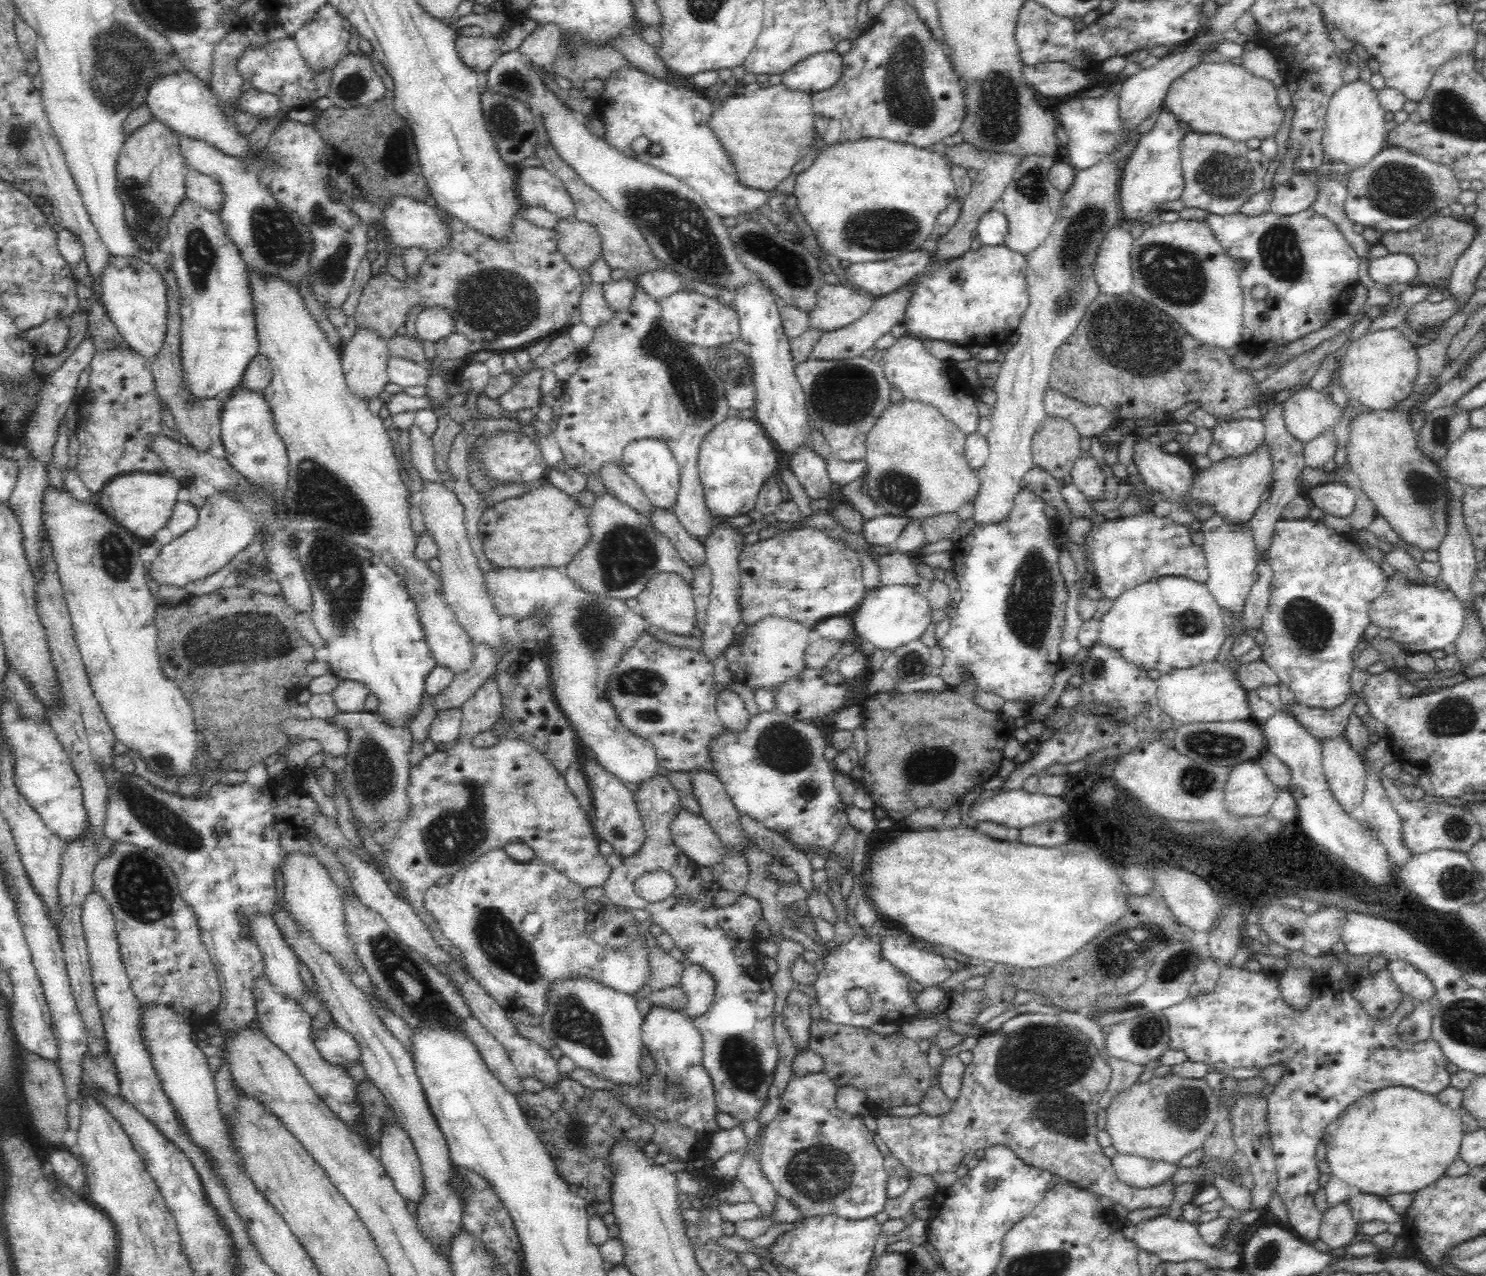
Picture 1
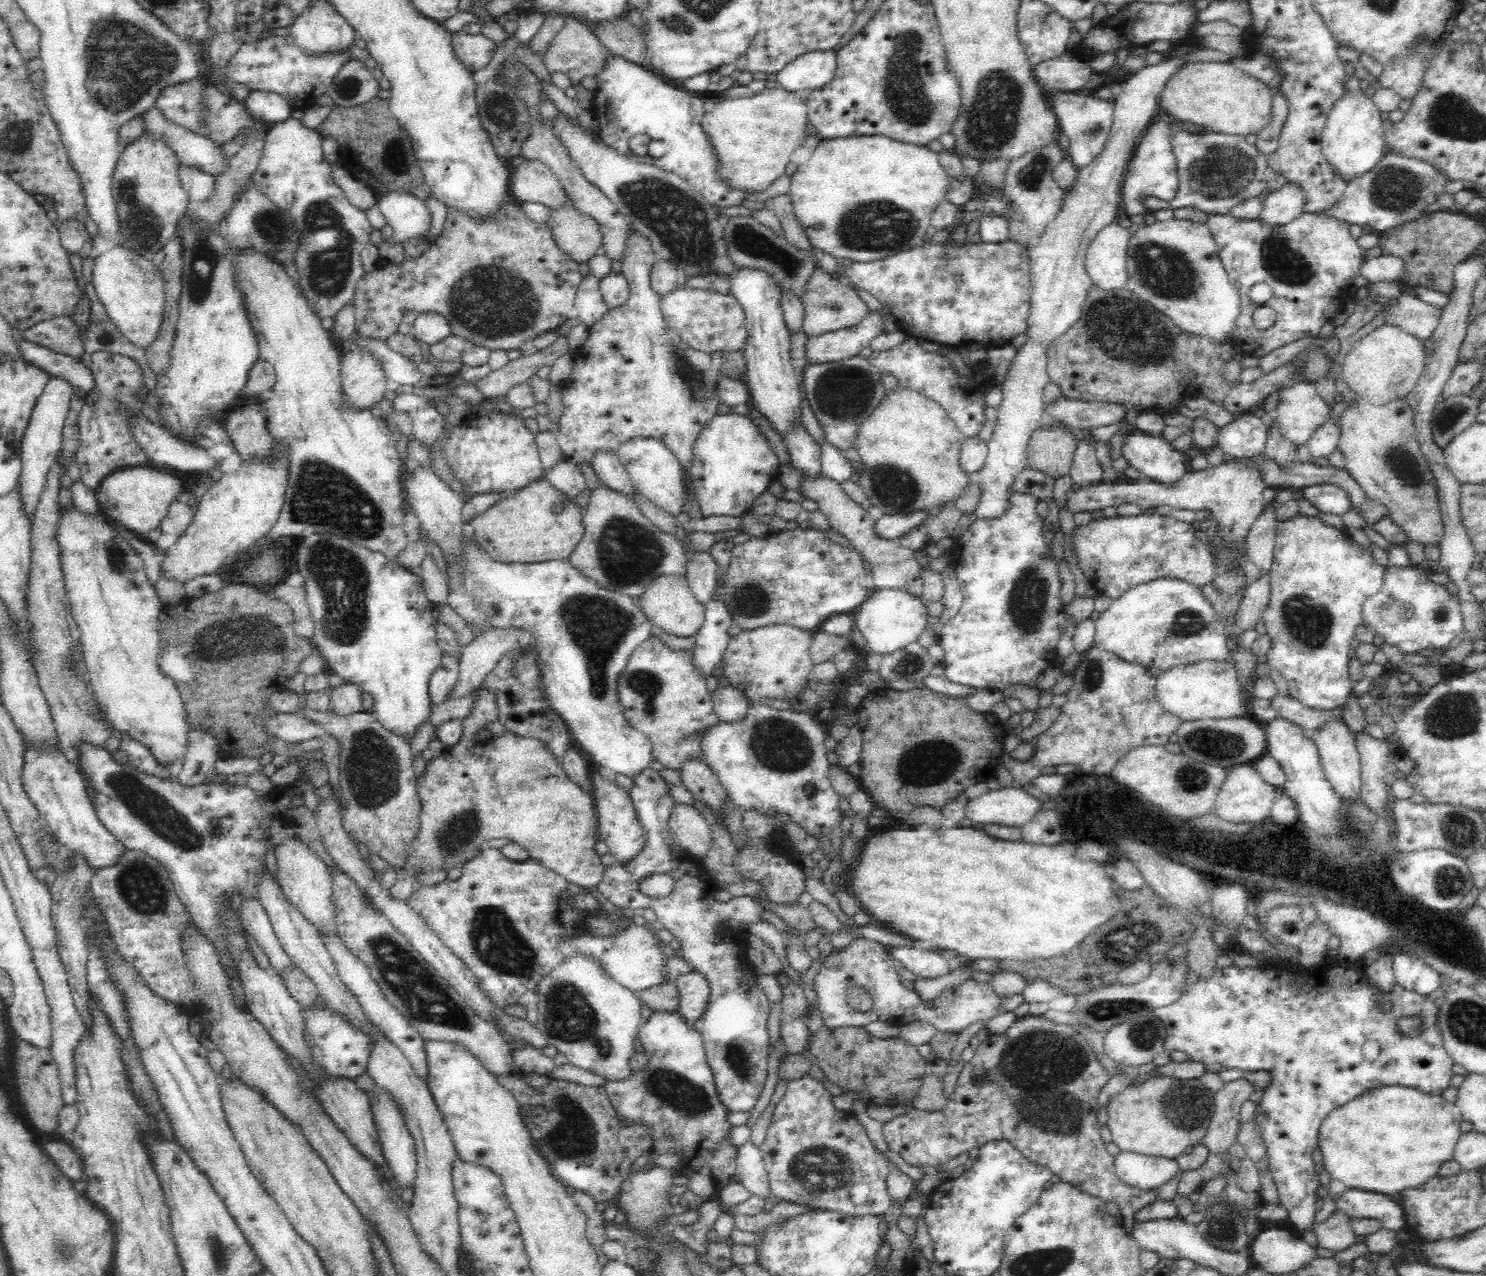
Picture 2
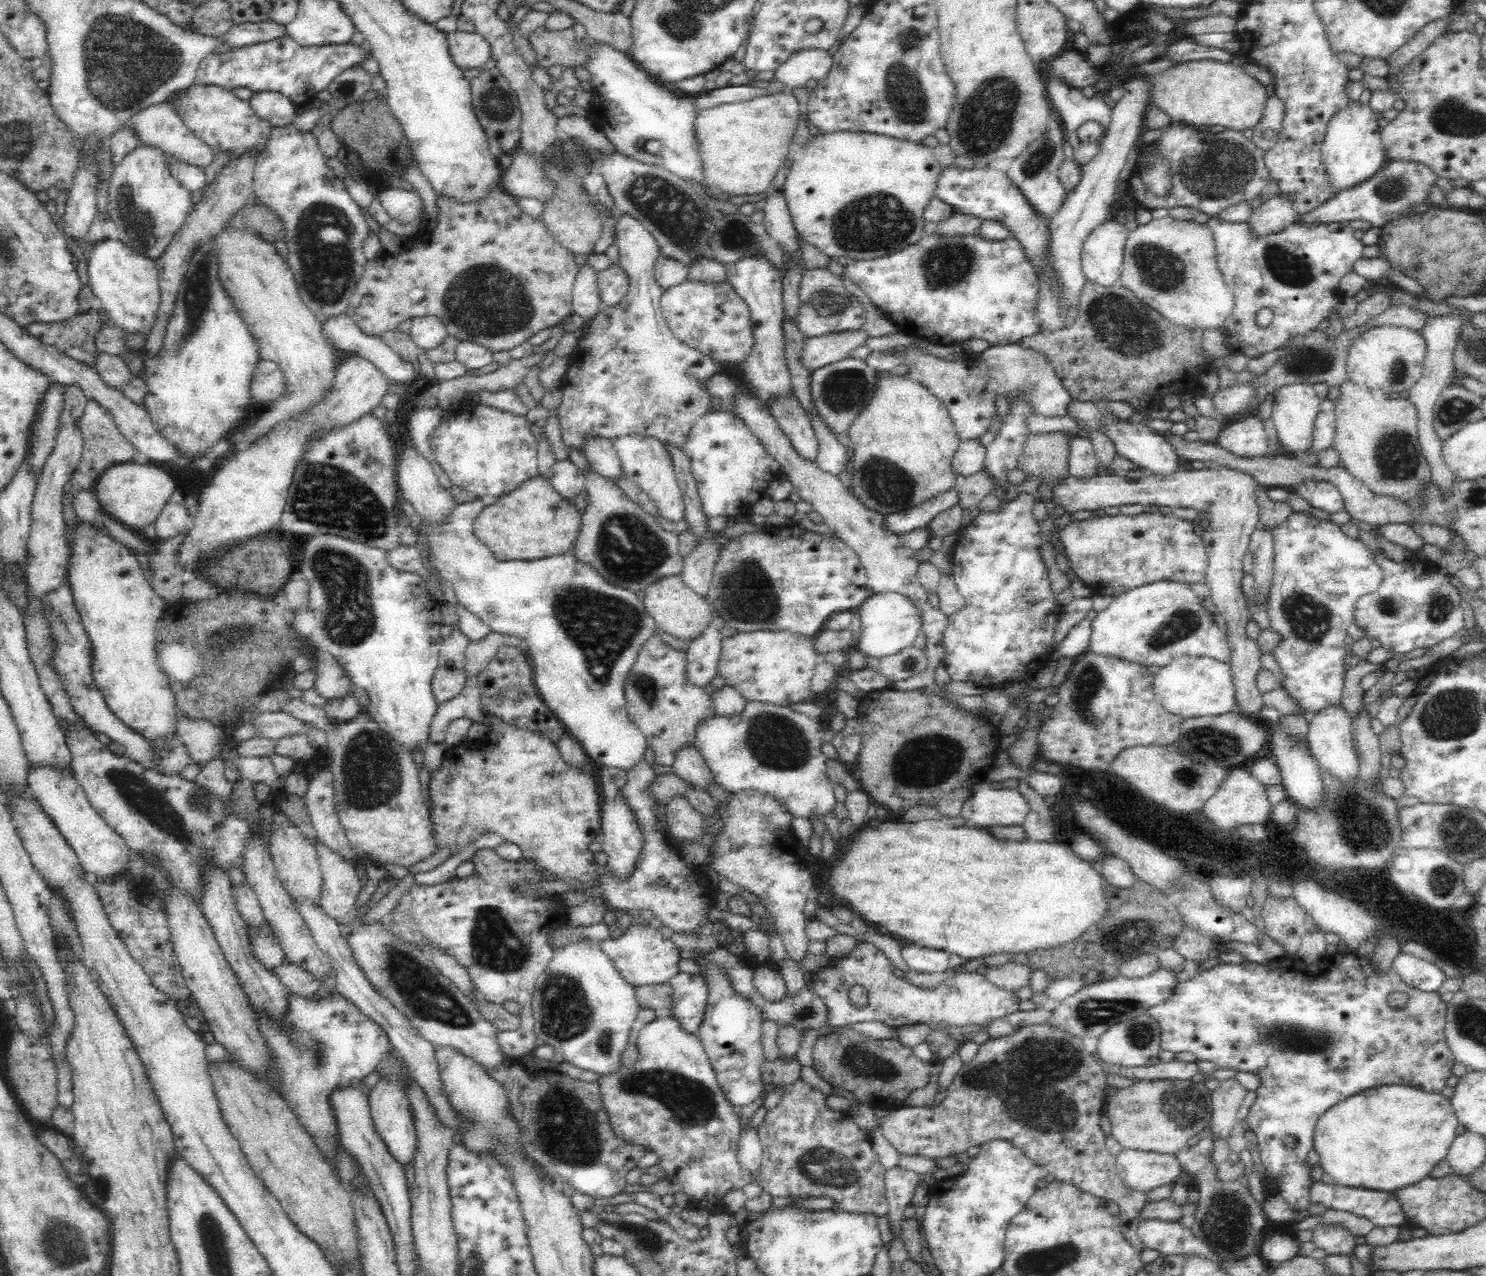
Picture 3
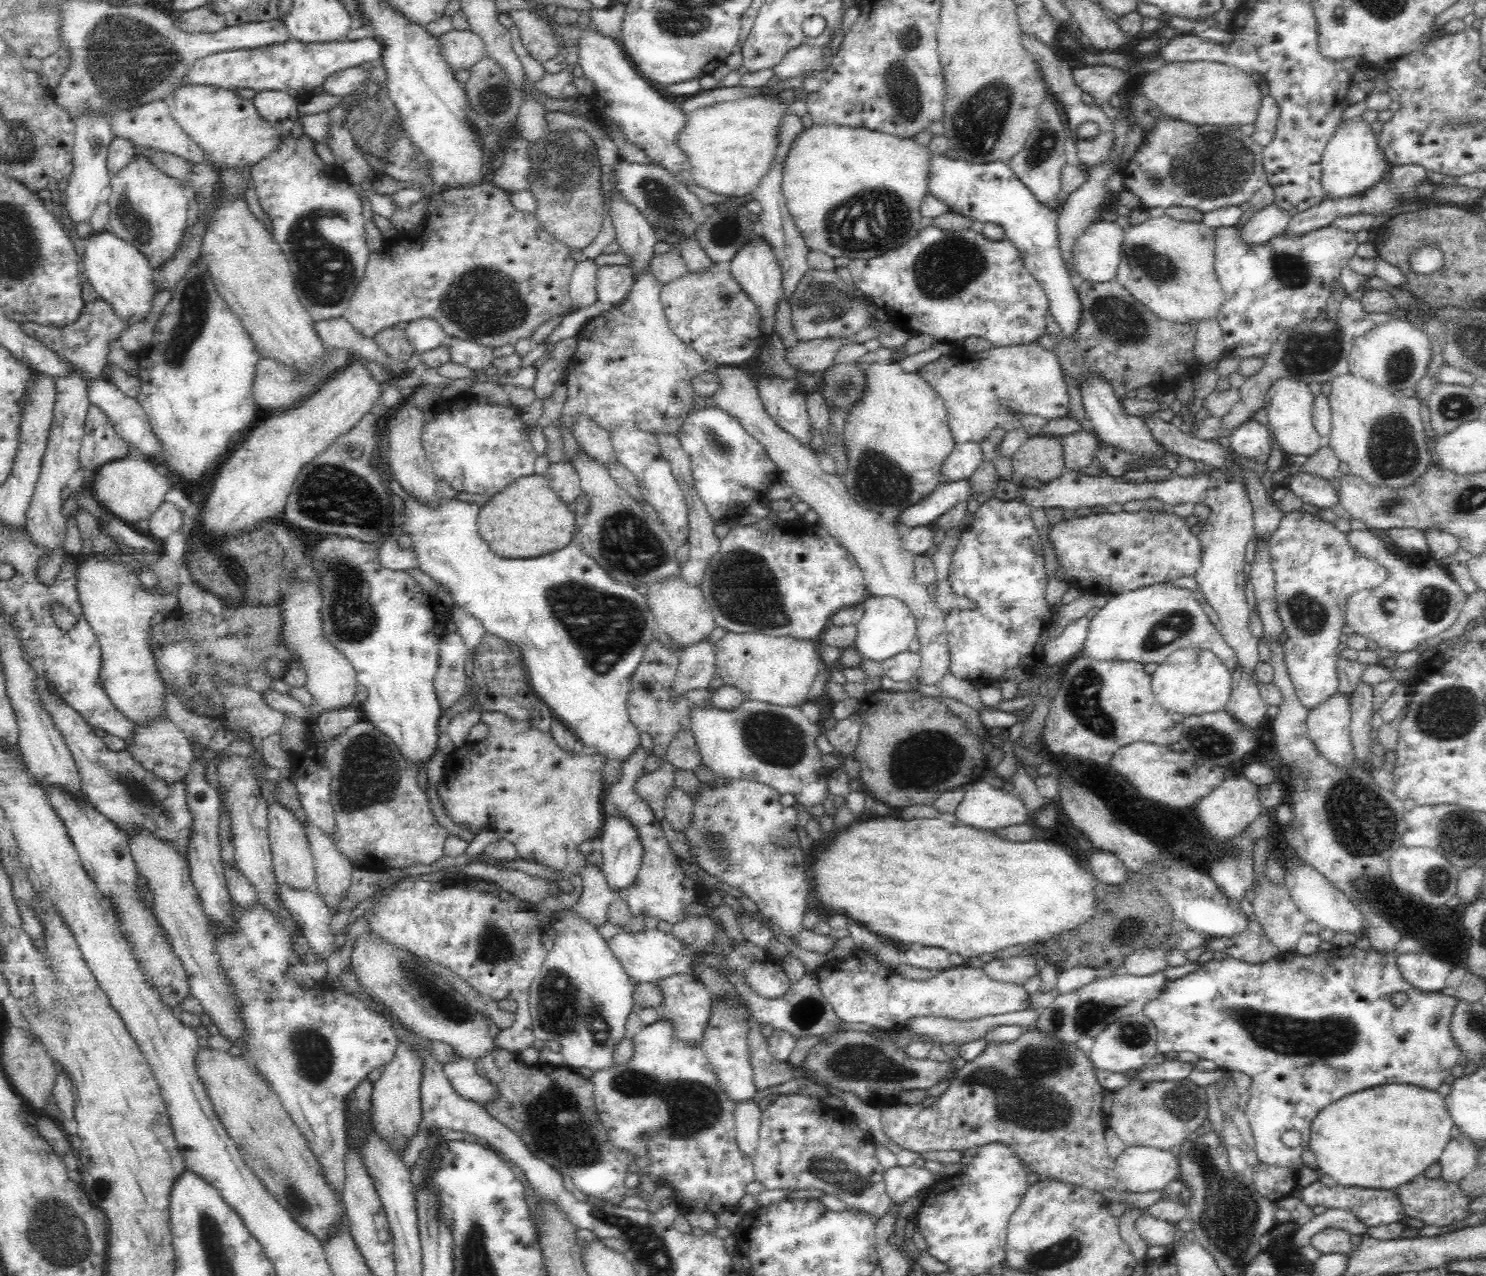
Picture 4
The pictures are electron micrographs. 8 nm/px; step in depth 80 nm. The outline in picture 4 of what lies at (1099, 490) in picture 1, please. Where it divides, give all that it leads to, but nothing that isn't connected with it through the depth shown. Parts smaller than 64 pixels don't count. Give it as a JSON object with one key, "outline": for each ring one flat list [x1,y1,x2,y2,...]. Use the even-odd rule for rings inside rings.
{"outline":[[1081,430,1081,432,1062,435,1060,436,1060,439,1063,446,1063,457,1065,462,1064,472,1078,472,1079,474,1084,474,1081,471,1094,462,1093,458,1095,455,1095,450,1097,449,1096,435,1092,432]]}

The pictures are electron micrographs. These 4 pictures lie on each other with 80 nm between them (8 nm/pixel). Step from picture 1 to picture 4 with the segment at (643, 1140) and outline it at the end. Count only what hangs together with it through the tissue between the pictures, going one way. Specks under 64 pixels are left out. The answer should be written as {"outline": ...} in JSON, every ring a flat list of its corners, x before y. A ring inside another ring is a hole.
{"outline":[[494,1049,491,1053,488,1053,486,1056,479,1058,476,1062,476,1070,480,1073,480,1076,487,1078,492,1084,497,1086,498,1096,496,1096,496,1100,494,1102,489,1102,487,1104,487,1111,497,1120,500,1121,505,1127,512,1130,512,1132,516,1133,516,1135,520,1136,522,1142,528,1149,530,1149,530,1153,536,1155,536,1157,544,1160,544,1162,548,1163,550,1166,554,1167,554,1170,558,1171,558,1173,562,1174,562,1176,568,1175,573,1179,573,1183,575,1188,586,1193,586,1196,590,1198,598,1198,603,1201,609,1201,614,1203,615,1205,621,1201,621,1194,626,1192,628,1188,624,1185,624,1177,626,1172,628,1172,630,1165,635,1162,636,1156,635,1154,630,1154,617,1146,612,1144,610,1137,608,1136,607,1130,604,1128,604,1125,600,1122,594,1099,594,1089,595,1086,590,1079,584,1079,577,1073,575,1073,568,1066,566,1067,554,1067,552,1064,547,1063,539,1063,536,1065,528,1066,518,1054,514,1054,512,1052,508,1052,502,1049]]}

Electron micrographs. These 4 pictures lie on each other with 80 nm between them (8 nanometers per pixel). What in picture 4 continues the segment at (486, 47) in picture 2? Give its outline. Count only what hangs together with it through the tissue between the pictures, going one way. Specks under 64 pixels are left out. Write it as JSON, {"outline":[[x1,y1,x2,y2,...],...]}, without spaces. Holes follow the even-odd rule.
{"outline":[[452,29,439,36,439,43,444,60,455,71,468,70,486,58,484,41,478,33,470,29,463,31]]}

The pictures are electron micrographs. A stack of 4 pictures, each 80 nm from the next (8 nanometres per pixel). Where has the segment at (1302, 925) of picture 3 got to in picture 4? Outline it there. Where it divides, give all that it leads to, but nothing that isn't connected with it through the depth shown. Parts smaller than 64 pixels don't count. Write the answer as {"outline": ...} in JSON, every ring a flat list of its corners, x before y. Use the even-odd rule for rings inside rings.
{"outline":[[1269,880,1254,892,1252,918,1260,923,1269,941,1282,953,1297,953,1297,942,1306,933,1307,916,1292,901,1284,886,1274,886]]}

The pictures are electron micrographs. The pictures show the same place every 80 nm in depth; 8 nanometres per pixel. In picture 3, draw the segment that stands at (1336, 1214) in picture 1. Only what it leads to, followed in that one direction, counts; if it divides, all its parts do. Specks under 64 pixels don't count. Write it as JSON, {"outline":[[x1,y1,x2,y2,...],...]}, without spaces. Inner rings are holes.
{"outline":[[1322,1224,1316,1227,1312,1242,1331,1254,1352,1254,1356,1246,1354,1235,1341,1224]]}

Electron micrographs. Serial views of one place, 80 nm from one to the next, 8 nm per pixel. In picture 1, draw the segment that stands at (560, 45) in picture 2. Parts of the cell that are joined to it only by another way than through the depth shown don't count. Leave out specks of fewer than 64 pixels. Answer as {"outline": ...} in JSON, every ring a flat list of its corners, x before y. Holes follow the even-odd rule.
{"outline":[[562,42,561,49,553,64,555,73,557,76,563,76,571,80,573,88,578,89,582,94,584,94,585,87,583,84,586,80,600,78,600,80,605,81,618,71,632,67,629,60,614,47,610,47,610,45,586,45,585,47,580,47,575,52,573,59,568,57,568,52,570,52,570,49,566,47,566,43]]}

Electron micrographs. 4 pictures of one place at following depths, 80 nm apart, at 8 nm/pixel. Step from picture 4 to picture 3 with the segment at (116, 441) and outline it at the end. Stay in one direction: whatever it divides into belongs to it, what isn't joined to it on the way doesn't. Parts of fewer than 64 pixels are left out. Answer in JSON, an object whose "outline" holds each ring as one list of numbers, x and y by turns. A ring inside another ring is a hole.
{"outline":[[88,399,84,413,79,418,78,426,82,433,83,450,77,470,86,475,92,483,98,482,100,474,104,474,110,466,130,461,134,462,135,447,120,432,119,427,116,426,115,418,110,415,106,407,102,407,98,402]]}

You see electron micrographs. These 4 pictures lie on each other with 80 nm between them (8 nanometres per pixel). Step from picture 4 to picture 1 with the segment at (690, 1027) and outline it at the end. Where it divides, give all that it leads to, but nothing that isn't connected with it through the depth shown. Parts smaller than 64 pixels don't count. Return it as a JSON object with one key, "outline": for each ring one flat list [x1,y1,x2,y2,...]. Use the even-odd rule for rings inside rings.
{"outline":[[687,962,684,971,679,985,686,993,687,1003,682,1011,695,1019,708,1012,714,1000,715,980,700,965]]}

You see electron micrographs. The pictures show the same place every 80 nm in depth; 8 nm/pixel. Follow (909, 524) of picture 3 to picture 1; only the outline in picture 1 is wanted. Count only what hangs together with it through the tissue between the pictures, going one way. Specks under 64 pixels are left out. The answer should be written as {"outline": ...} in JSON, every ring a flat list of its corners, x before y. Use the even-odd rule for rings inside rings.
{"outline":[[886,514,866,519,862,524,864,544,870,544,870,548,894,544,908,520,910,517]]}

